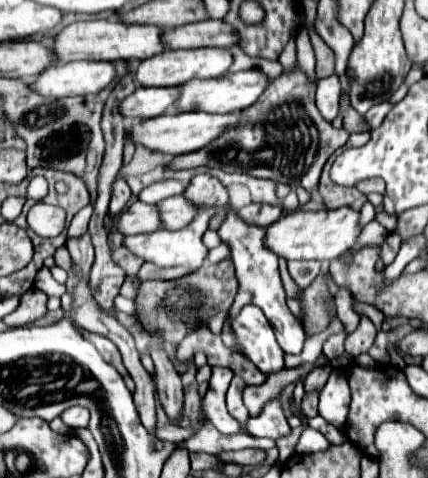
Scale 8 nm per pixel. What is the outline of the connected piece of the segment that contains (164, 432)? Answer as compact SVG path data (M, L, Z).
M166 424L164 428L154 428L154 436L158 440L170 440L170 442L182 442L182 440L188 440L192 436L192 430L186 430L186 428L180 428L180 426L172 426L172 424Z

